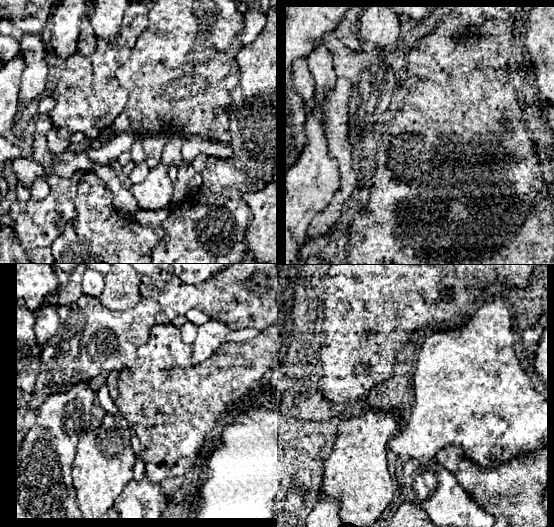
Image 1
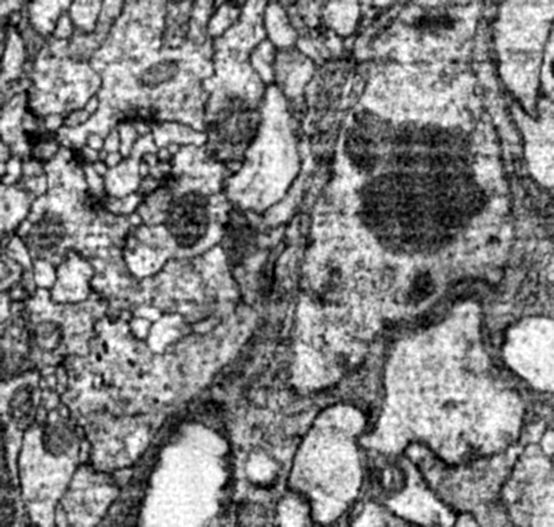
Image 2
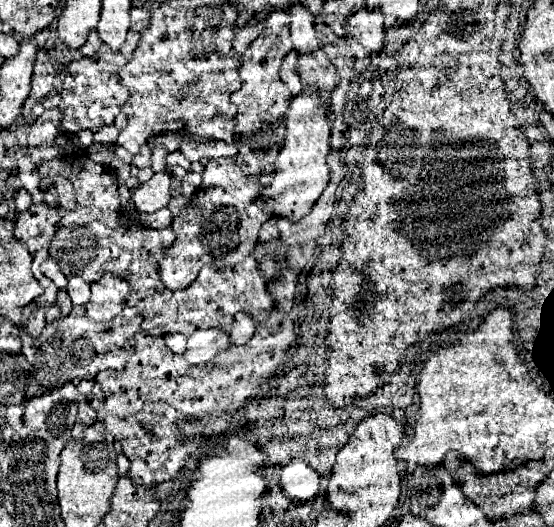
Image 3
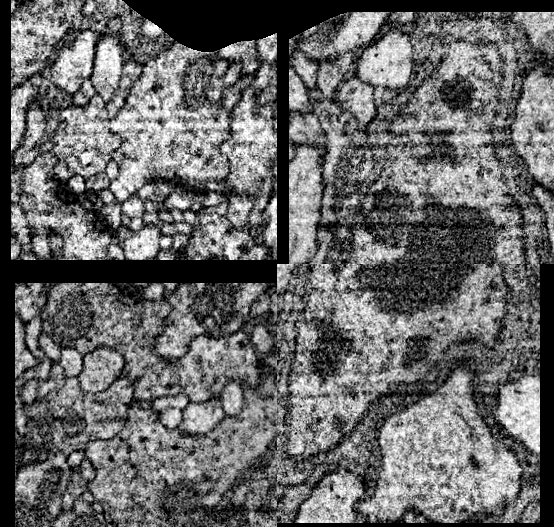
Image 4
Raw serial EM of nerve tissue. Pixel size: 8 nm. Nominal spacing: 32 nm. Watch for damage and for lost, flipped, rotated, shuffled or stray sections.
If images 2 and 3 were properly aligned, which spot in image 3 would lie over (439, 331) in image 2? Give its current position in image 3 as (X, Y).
(474, 338)

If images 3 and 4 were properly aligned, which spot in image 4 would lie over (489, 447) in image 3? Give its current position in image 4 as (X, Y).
(450, 501)

